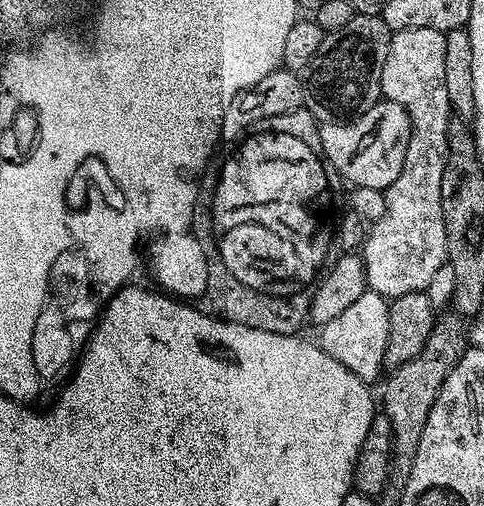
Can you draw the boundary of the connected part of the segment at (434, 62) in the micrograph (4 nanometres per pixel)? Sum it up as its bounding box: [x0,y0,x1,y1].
[362,28,452,300]

